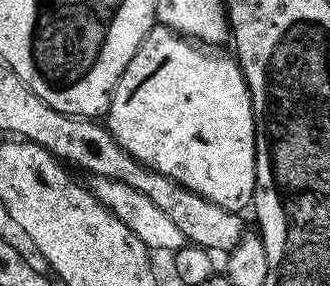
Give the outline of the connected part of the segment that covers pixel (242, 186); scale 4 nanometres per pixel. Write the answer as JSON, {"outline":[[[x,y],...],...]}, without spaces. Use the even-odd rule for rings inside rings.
{"outline":[[[155,26],[149,31],[147,38],[139,46],[135,58],[131,58],[127,70],[123,70],[119,82],[113,88],[113,96],[109,100],[107,127],[111,135],[119,142],[119,146],[123,146],[123,150],[127,150],[127,154],[131,154],[140,164],[147,168],[154,168],[159,174],[163,174],[167,178],[179,182],[187,190],[191,190],[195,194],[223,206],[228,212],[240,213],[241,208],[248,209],[252,205],[255,178],[257,177],[253,103],[251,102],[251,94],[245,76],[241,72],[241,65],[237,63],[232,55],[216,56],[213,52],[216,51],[206,50],[204,47],[198,46],[194,41],[174,32],[172,28]]]}

